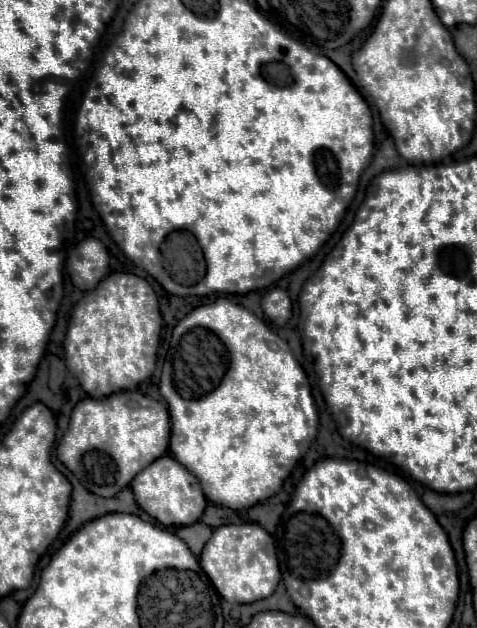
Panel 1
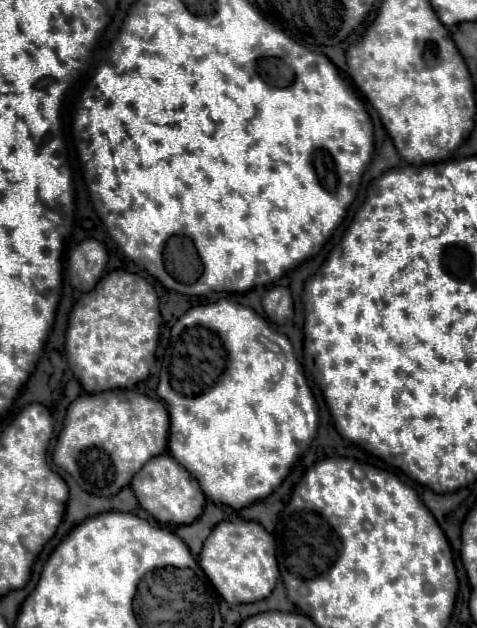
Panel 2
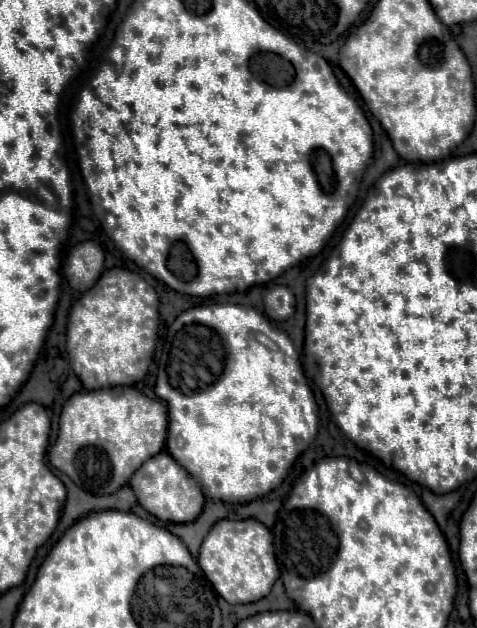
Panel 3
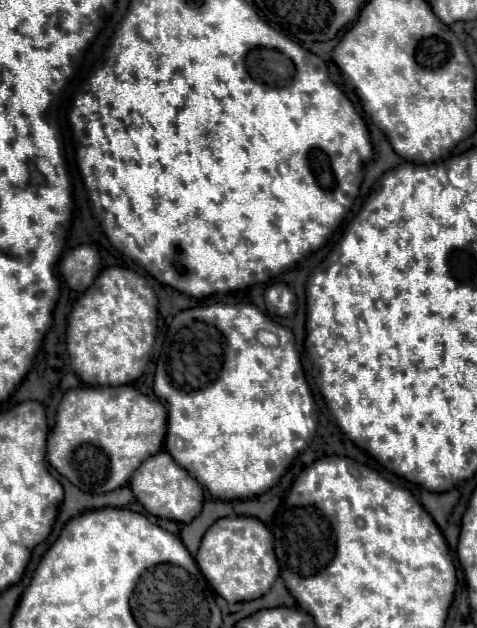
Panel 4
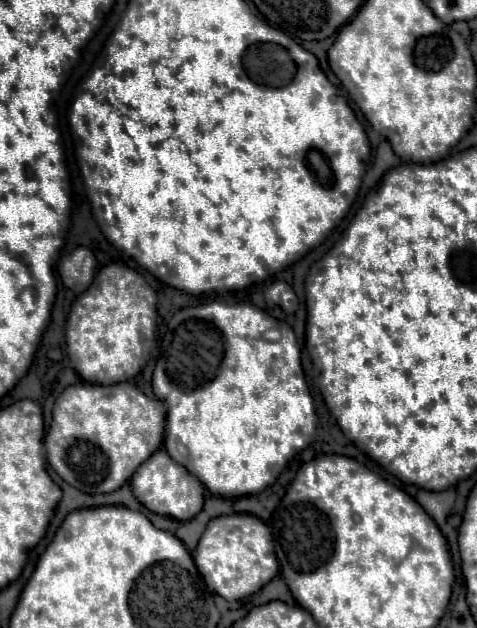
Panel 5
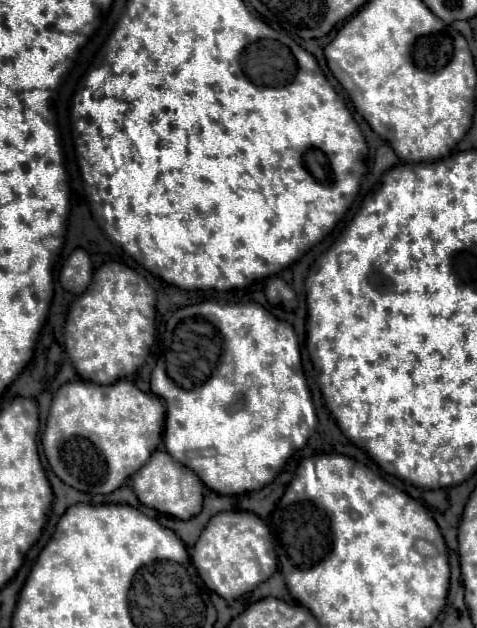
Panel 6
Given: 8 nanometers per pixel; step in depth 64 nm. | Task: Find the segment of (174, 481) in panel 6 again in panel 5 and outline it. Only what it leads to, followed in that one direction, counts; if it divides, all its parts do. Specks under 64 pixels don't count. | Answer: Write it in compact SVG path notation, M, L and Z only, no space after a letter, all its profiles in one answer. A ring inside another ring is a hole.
M166 450L154 452L154 456L150 456L150 460L146 460L136 470L136 474L130 480L130 486L134 490L134 496L150 512L170 516L180 522L188 522L202 510L202 494L204 494L202 482L196 476L190 476L190 472L186 472L186 468L182 468L182 464L174 462Z

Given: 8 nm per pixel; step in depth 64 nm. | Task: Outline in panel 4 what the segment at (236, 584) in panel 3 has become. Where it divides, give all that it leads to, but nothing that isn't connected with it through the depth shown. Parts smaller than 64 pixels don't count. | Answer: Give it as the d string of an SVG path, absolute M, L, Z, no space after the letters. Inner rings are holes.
M250 516L240 518L220 518L214 522L202 538L202 544L196 554L196 564L210 582L210 586L226 602L244 602L264 596L274 580L278 578L278 562L272 548L270 530Z

